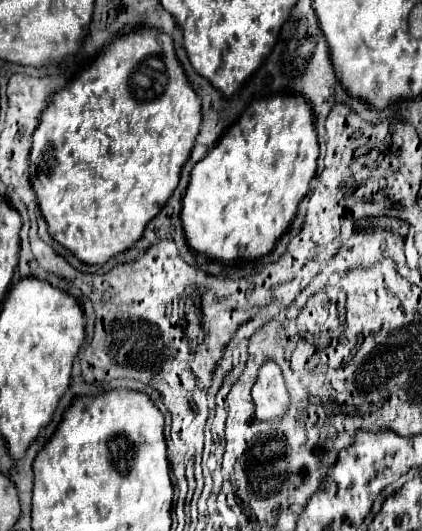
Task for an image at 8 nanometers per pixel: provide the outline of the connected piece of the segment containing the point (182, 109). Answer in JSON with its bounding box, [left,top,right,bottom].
[30,27,202,265]

